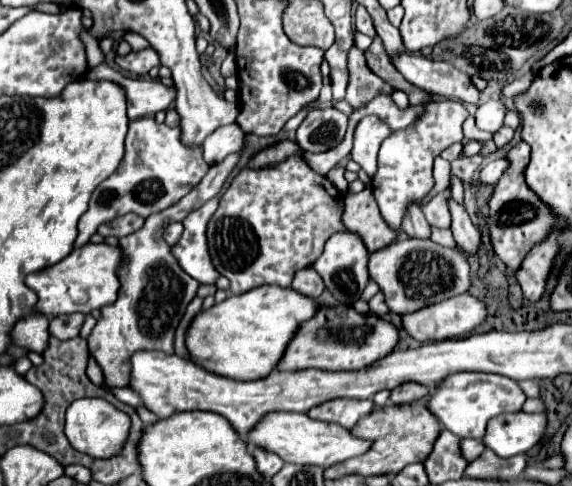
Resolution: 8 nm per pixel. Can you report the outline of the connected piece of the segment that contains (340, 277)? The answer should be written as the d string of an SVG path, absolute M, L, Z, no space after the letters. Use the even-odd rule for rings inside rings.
M340 231L334 233L326 245L324 245L324 253L320 255L320 259L314 261L312 265L320 277L326 283L326 289L340 301L346 305L352 305L354 301L360 299L366 283L368 283L368 249L362 241L362 237L354 231Z

